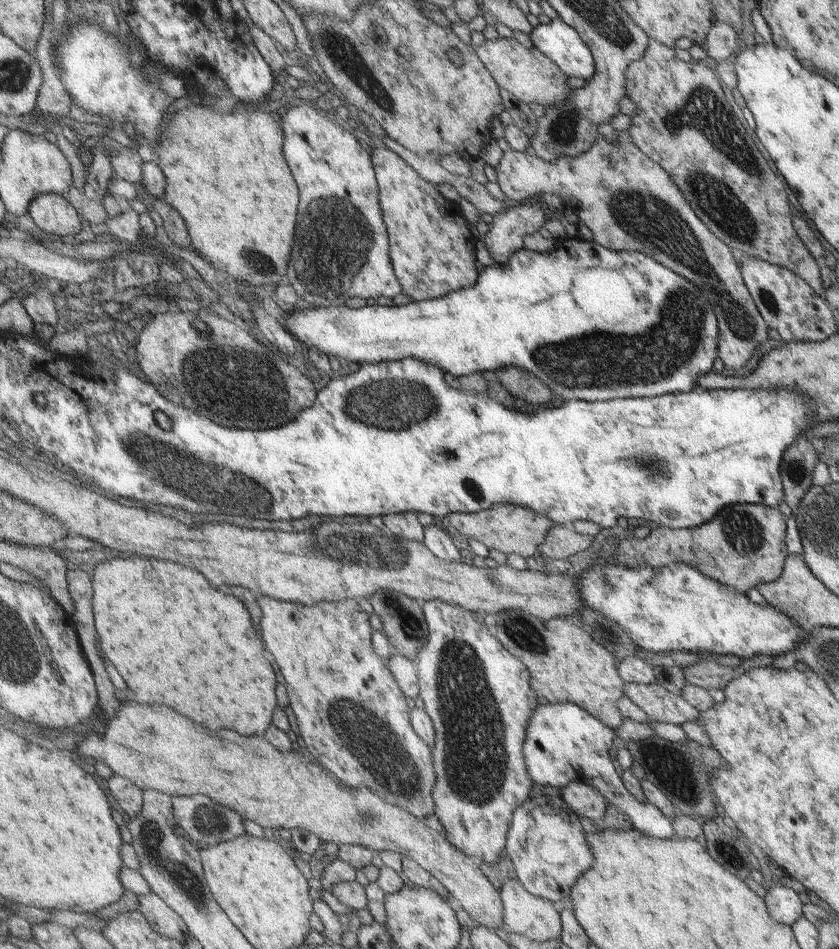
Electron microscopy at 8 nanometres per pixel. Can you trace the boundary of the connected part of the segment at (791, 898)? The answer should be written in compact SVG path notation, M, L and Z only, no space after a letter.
M780 884L773 885L767 890L764 899L767 912L776 923L790 928L802 916L801 900L792 889L780 886Z

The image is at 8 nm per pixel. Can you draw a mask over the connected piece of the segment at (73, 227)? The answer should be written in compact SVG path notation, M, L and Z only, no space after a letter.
M57 193L35 197L28 210L39 231L67 236L79 234L83 228L81 215L73 208L73 204Z

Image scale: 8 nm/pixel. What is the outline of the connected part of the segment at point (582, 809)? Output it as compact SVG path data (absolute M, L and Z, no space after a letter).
M575 781L561 788L561 796L577 816L585 816L593 822L602 824L608 802L598 789L585 782Z

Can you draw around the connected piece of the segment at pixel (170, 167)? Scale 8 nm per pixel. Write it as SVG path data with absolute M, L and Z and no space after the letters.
M238 101L229 115L185 107L166 128L166 139L155 146L155 159L167 179L163 200L183 218L195 252L215 269L255 286L277 284L287 277L300 206L300 188L285 160L283 124L279 117L262 111Z

